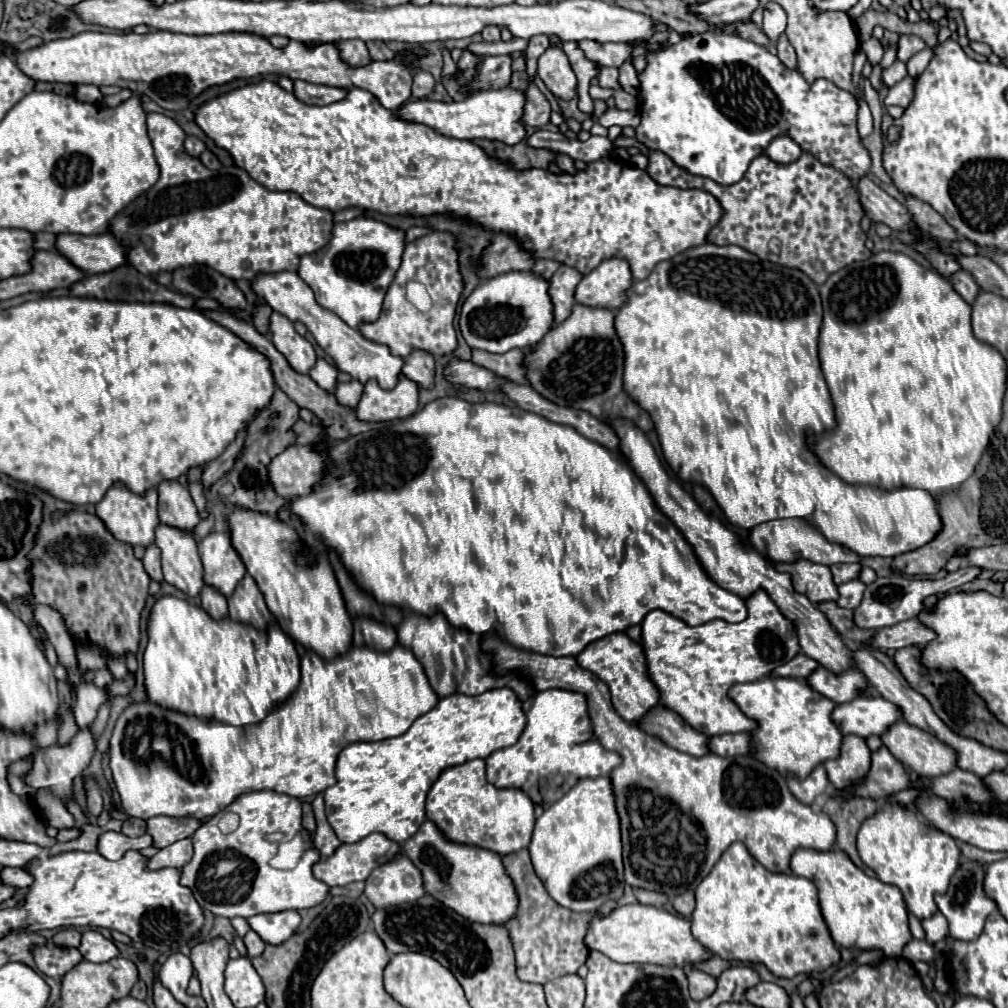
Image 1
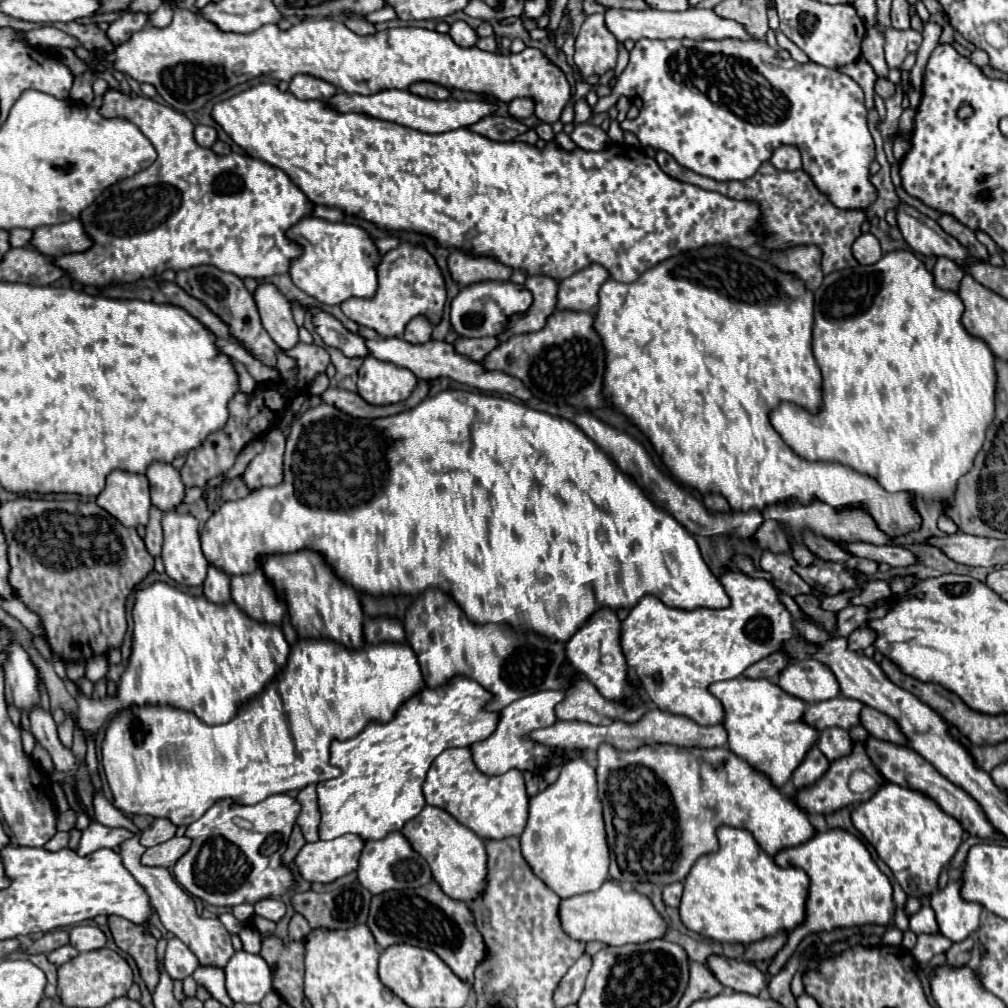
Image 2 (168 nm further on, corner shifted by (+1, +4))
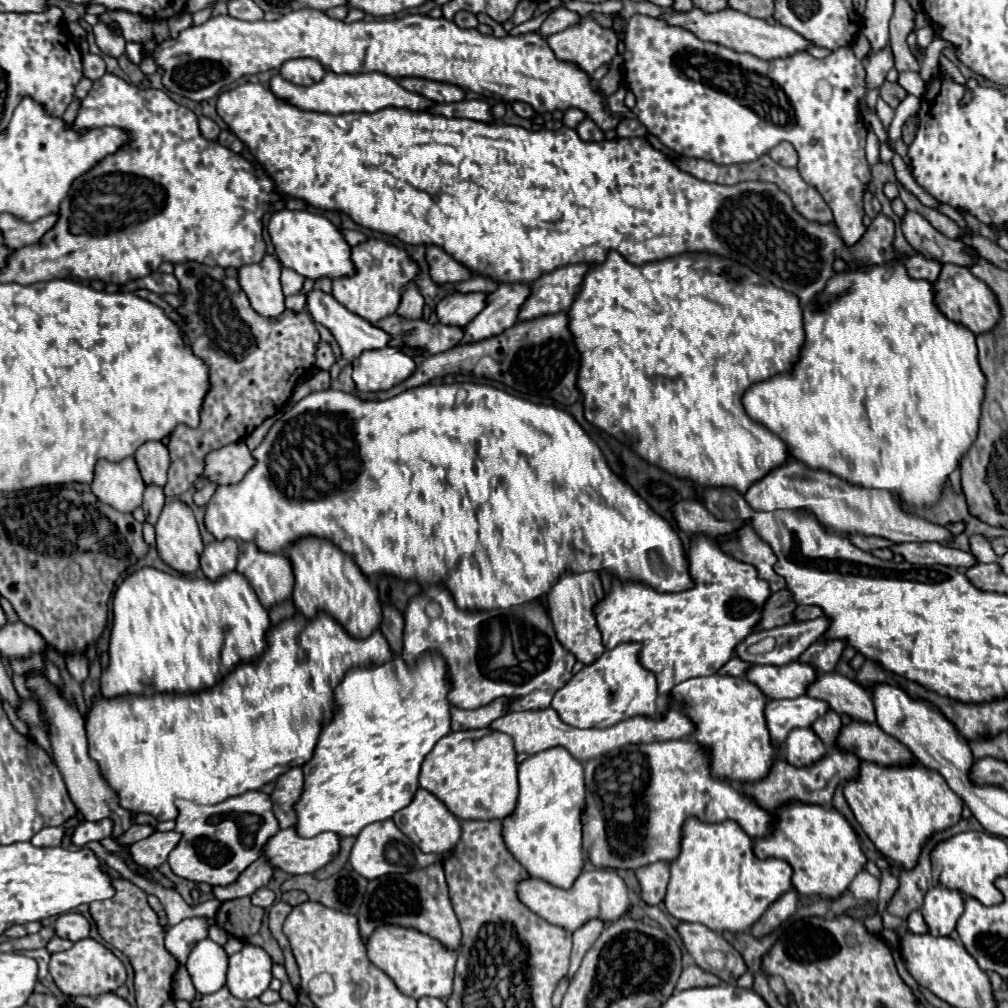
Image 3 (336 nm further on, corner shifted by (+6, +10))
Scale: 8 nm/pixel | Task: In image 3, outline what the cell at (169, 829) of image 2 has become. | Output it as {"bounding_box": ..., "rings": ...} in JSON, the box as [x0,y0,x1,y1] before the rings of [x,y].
{"bounding_box":[116,824,154,846],"rings":[[[132,824],[132,826],[122,834],[122,836],[118,836],[118,838],[116,838],[116,842],[118,842],[118,844],[122,844],[122,846],[130,846],[130,844],[134,844],[134,842],[142,840],[142,838],[148,838],[152,832],[154,832],[154,828],[152,828],[152,826]]]}

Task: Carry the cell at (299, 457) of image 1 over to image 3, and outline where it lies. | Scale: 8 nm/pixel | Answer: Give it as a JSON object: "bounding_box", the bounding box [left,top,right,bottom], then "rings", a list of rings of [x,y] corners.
{"bounding_box":[202,442,256,484],"rings":[[[244,442],[228,444],[206,454],[202,478],[216,484],[236,484],[244,478],[254,462],[256,460],[252,460],[252,454]]]}

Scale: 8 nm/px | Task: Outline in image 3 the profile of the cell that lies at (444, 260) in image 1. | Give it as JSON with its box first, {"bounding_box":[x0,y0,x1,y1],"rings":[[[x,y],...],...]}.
{"bounding_box":[332,238,418,322],"rings":[[[368,238],[362,244],[352,248],[352,264],[356,272],[352,276],[340,276],[332,280],[332,296],[350,312],[358,314],[368,322],[380,320],[380,316],[388,316],[396,312],[400,304],[400,292],[404,284],[412,282],[418,274],[418,266],[410,260],[410,256],[384,240]]]}

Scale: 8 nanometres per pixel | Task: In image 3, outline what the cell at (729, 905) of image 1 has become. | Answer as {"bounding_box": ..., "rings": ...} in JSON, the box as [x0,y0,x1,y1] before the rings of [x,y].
{"bounding_box":[664,818,792,932],"rings":[[[688,818],[682,826],[680,854],[670,862],[670,882],[664,906],[682,922],[698,922],[714,932],[744,932],[766,912],[768,904],[772,904],[772,900],[776,900],[784,888],[792,888],[790,880],[792,868],[788,868],[788,862],[780,858],[758,860],[752,852],[752,838],[736,822],[726,820],[720,824],[704,824],[696,818]]]}

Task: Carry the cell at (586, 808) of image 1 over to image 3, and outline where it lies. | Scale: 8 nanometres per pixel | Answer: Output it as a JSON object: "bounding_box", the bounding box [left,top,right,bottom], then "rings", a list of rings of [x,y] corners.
{"bounding_box":[502,748,586,888],"rings":[[[548,748],[528,756],[524,762],[518,764],[518,784],[520,794],[516,808],[510,816],[502,820],[504,844],[510,850],[510,854],[528,870],[530,876],[536,876],[558,888],[570,888],[576,876],[582,872],[586,860],[580,824],[580,812],[584,810],[584,766],[574,756],[570,756],[566,748]]]}

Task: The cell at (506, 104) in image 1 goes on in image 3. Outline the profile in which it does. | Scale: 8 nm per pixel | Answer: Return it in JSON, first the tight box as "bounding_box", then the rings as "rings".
{"bounding_box":[270,72,432,114],"rings":[[[326,72],[326,76],[310,86],[296,86],[288,80],[284,80],[280,74],[274,74],[270,78],[270,92],[284,100],[290,106],[296,106],[300,110],[314,110],[314,112],[328,112],[328,114],[344,114],[344,112],[376,112],[388,106],[394,108],[410,108],[410,110],[426,110],[432,106],[432,102],[424,100],[424,96],[416,96],[414,92],[404,90],[398,80],[380,74],[380,72],[366,72],[366,74],[336,74]]]}

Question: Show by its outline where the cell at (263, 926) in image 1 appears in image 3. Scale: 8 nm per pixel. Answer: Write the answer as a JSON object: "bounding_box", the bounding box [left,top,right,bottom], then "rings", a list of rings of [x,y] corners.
{"bounding_box":[250,888,274,908],"rings":[[[258,888],[250,898],[252,898],[252,904],[260,908],[270,908],[274,904],[274,892],[270,888]]]}

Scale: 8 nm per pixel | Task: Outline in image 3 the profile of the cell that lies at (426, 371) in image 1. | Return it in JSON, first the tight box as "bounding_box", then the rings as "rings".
{"bounding_box":[398,282,424,320],"rings":[[[410,282],[402,290],[402,300],[400,300],[400,306],[398,306],[398,314],[418,320],[418,318],[422,318],[422,308],[424,308],[424,298],[418,292],[418,286]]]}

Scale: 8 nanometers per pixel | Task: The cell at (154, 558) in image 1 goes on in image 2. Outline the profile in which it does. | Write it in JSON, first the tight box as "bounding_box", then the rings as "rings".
{"bounding_box":[143,506,163,558],"rings":[[[155,506],[151,508],[151,514],[149,514],[149,526],[147,526],[147,536],[143,538],[145,540],[145,548],[147,552],[157,558],[161,556],[161,544],[163,544],[163,532],[161,532],[161,516],[163,512],[157,510]]]}

